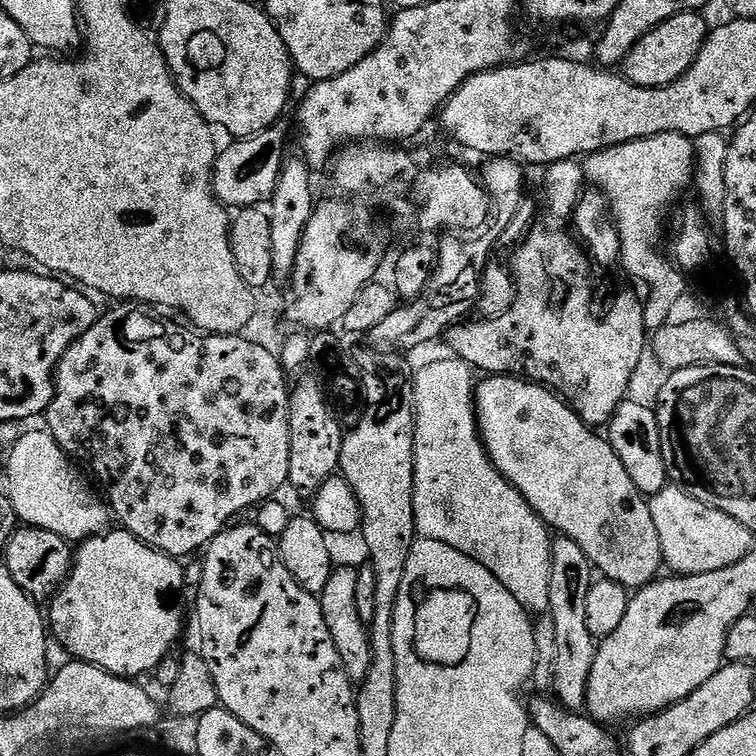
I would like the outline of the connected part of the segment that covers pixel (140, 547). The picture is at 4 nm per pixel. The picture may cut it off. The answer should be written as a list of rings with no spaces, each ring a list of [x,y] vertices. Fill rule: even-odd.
[[[109,530],[102,536],[91,536],[75,549],[72,573],[68,575],[68,581],[60,587],[59,592],[50,601],[52,609],[47,609],[46,616],[50,621],[51,635],[68,651],[69,657],[84,660],[115,676],[140,678],[143,672],[151,673],[171,653],[168,651],[175,646],[176,639],[179,638],[180,631],[184,628],[184,568],[180,564],[183,563],[177,557],[168,556],[158,551],[157,548],[151,548],[149,544],[142,543],[134,534],[123,530]]]

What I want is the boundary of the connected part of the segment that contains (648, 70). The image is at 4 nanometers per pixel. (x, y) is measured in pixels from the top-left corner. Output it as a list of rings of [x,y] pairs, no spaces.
[[[683,12],[647,32],[636,43],[634,50],[630,50],[622,65],[623,75],[627,76],[631,84],[643,88],[661,88],[686,74],[686,70],[690,70],[690,66],[698,58],[704,39],[710,31],[710,24],[702,17],[700,12]]]

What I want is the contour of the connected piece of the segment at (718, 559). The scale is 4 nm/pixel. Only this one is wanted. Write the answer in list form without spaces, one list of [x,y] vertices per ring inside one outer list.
[[[675,486],[663,488],[648,500],[648,509],[650,518],[654,518],[654,527],[658,530],[662,561],[669,573],[697,576],[714,570],[722,570],[726,566],[734,566],[738,562],[742,562],[742,558],[746,558],[746,554],[753,551],[753,529],[742,526],[742,522],[738,522],[738,518],[730,518],[730,514],[726,514],[722,510],[714,510],[714,506],[706,506],[706,502],[698,502],[698,498],[686,494],[680,488]]]

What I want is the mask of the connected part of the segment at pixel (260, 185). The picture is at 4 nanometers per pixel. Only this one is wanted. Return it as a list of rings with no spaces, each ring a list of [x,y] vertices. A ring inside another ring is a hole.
[[[277,130],[260,132],[257,136],[245,136],[232,142],[228,149],[221,151],[212,167],[212,189],[220,203],[232,210],[241,208],[255,208],[271,201],[274,190],[278,186],[280,168],[284,165],[286,151],[284,152],[284,136]]]

